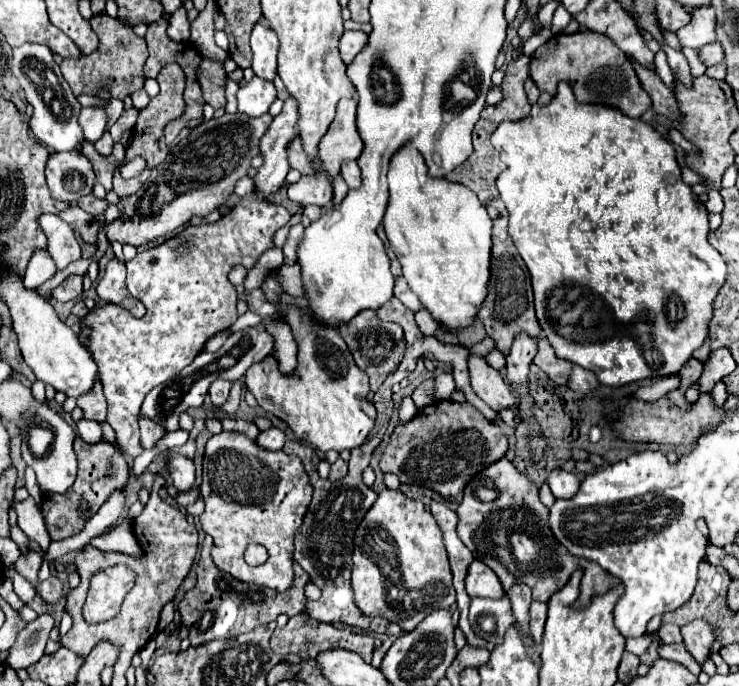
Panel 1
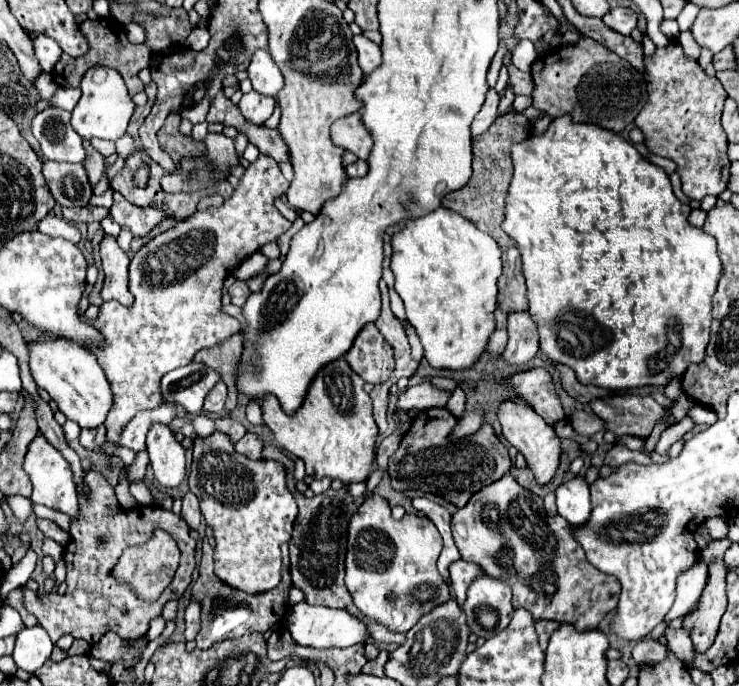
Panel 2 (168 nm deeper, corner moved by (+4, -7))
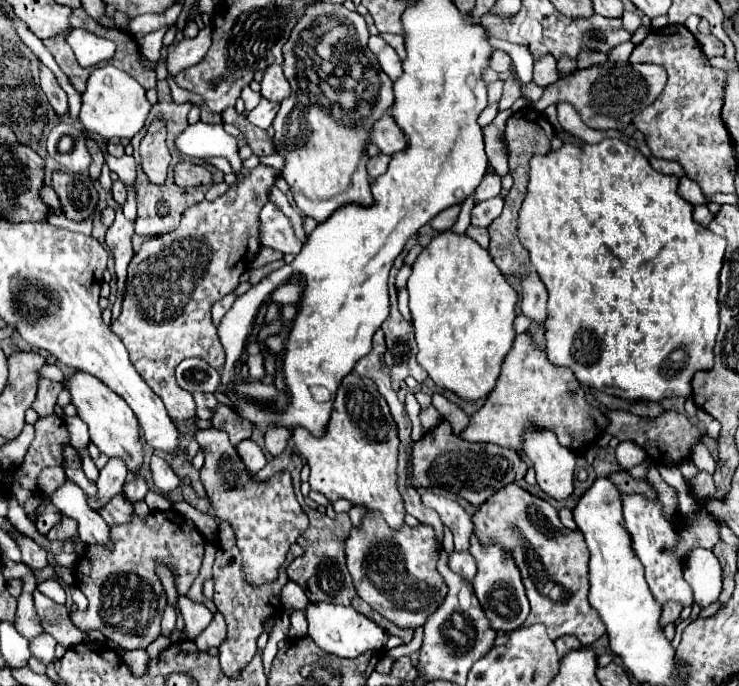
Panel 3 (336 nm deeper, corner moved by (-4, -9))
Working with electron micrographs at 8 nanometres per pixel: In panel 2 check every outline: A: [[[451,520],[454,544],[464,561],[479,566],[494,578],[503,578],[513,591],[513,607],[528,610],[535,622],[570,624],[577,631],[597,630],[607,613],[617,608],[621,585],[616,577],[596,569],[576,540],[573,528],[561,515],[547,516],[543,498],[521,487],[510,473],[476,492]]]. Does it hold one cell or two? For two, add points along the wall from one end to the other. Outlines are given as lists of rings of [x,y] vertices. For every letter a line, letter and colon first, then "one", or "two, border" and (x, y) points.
A: one

